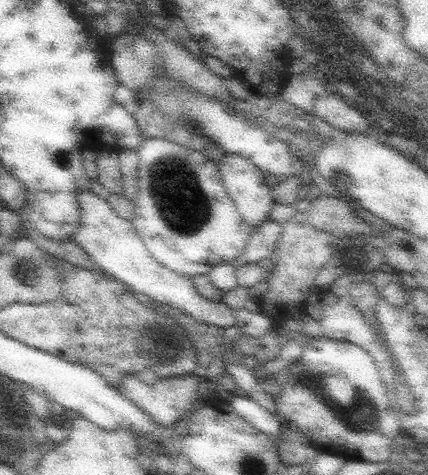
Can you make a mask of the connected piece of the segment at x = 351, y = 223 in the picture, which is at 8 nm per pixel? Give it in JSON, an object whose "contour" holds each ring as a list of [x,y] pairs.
{"contour":[[[317,198],[311,208],[305,208],[305,214],[315,230],[337,234],[339,238],[369,232],[369,224],[357,218],[343,198]]]}

